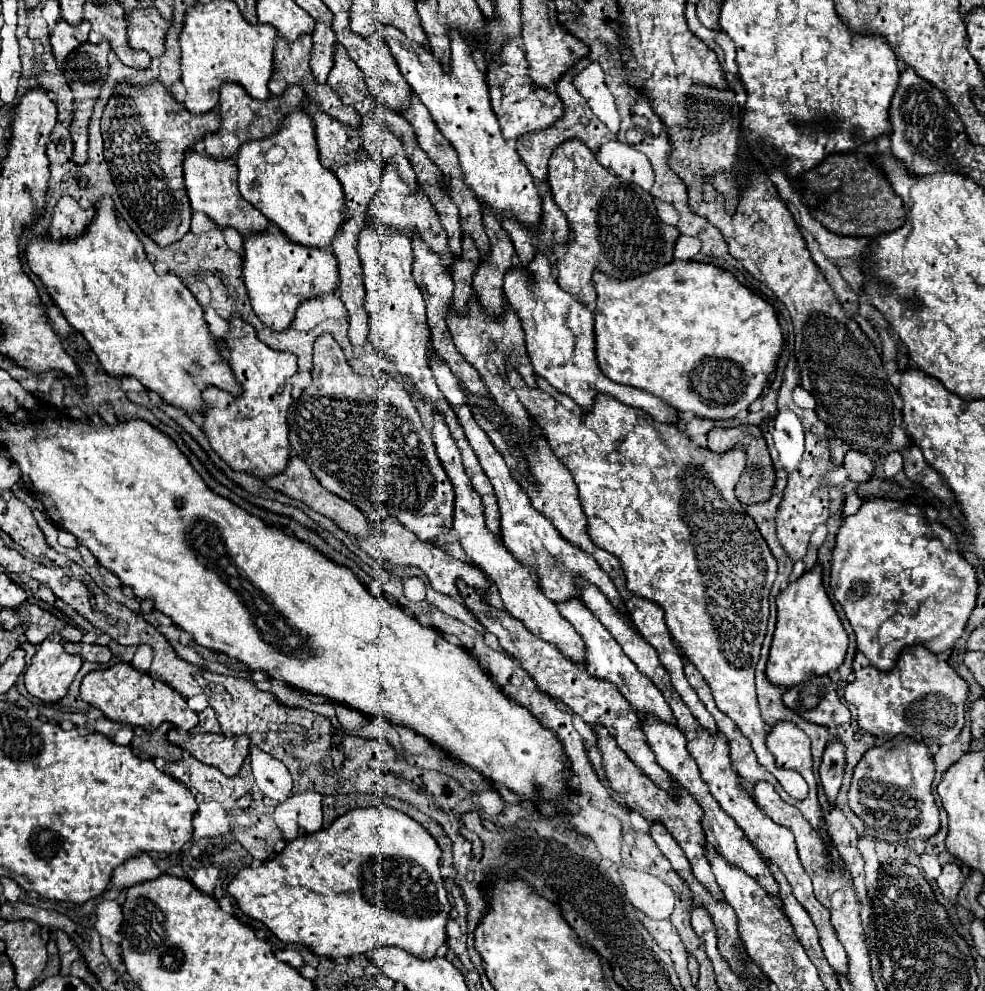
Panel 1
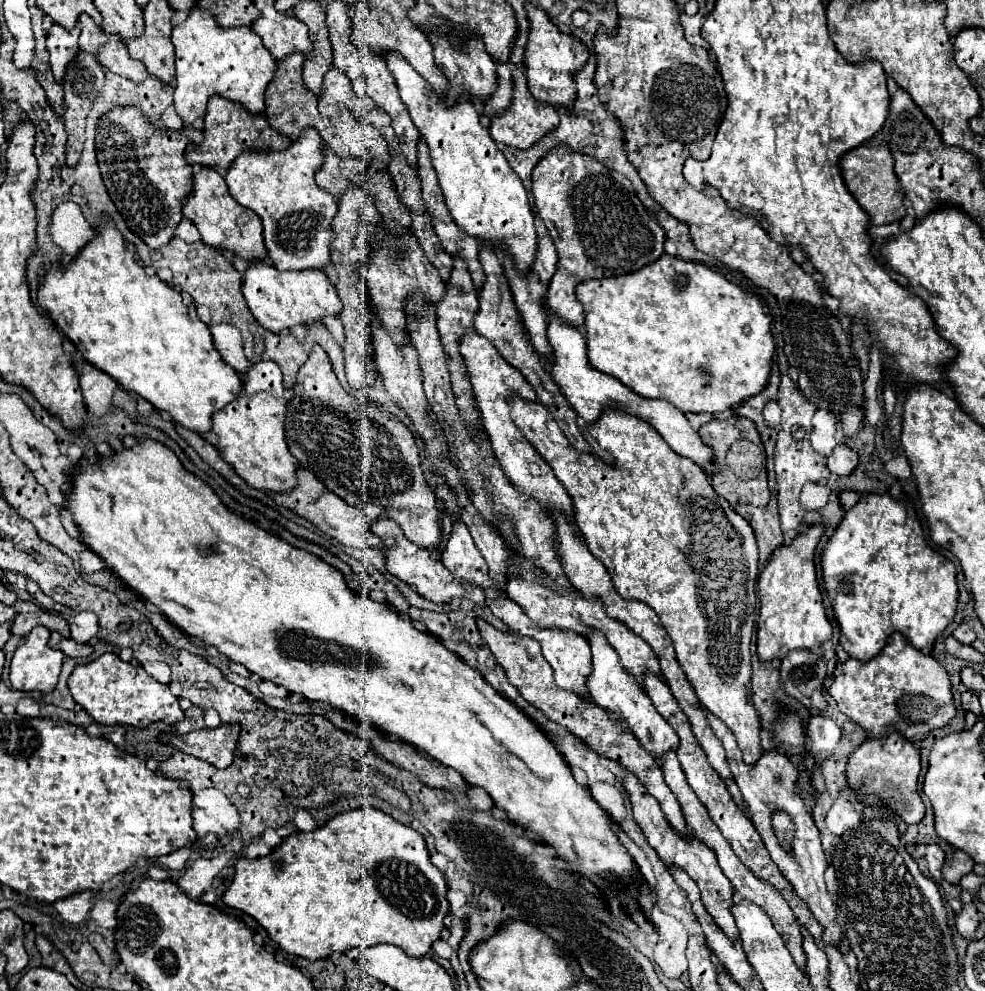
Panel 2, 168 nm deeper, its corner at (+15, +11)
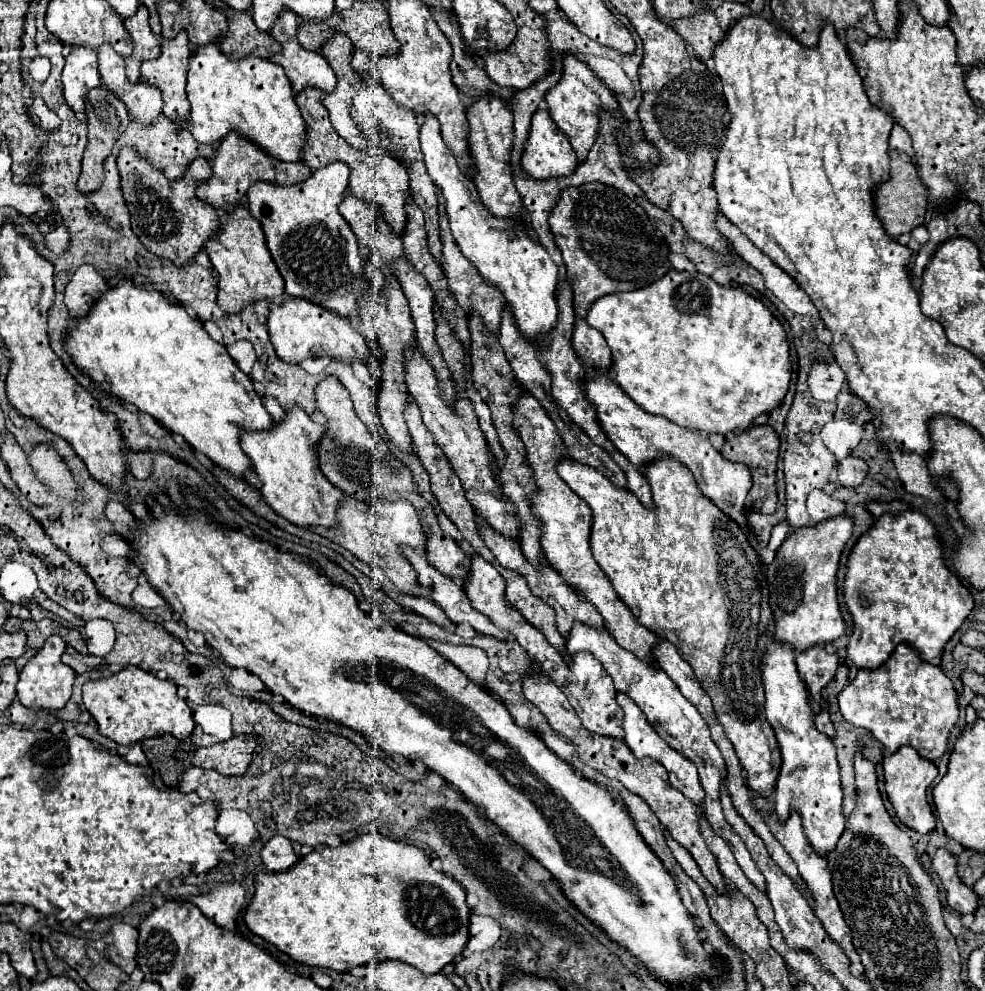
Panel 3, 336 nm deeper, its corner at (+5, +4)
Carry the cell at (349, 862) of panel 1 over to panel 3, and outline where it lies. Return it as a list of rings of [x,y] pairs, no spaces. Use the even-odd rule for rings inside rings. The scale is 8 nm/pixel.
[[[367,832],[367,834],[359,834],[355,840],[345,842],[337,848],[331,846],[319,846],[313,852],[309,852],[307,856],[299,858],[297,864],[293,864],[289,870],[285,872],[259,872],[255,876],[255,894],[249,902],[249,906],[245,908],[243,920],[249,926],[249,930],[261,938],[265,938],[267,942],[275,944],[281,952],[289,954],[295,962],[307,964],[307,966],[317,966],[317,968],[327,968],[327,970],[337,970],[337,972],[347,972],[353,966],[361,966],[361,964],[373,964],[373,962],[381,962],[381,960],[401,960],[407,962],[411,966],[415,966],[417,970],[421,970],[423,974],[437,974],[441,972],[441,968],[449,962],[455,960],[457,954],[463,952],[467,940],[469,940],[469,912],[471,908],[465,902],[465,890],[461,888],[459,882],[455,882],[451,876],[447,876],[441,870],[431,868],[431,856],[413,844],[405,844],[405,842],[397,842],[389,836],[383,836],[379,832]]]

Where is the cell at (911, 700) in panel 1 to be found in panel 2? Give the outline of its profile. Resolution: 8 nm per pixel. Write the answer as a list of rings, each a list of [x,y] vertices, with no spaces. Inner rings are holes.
[[[901,633],[893,635],[891,643],[887,643],[885,649],[871,661],[849,659],[841,667],[841,673],[833,679],[833,685],[829,687],[829,695],[837,701],[839,711],[845,713],[857,725],[861,725],[871,737],[883,737],[889,729],[893,729],[899,731],[909,741],[919,741],[927,737],[933,729],[945,727],[955,717],[951,683],[945,667],[941,667],[931,655],[913,649],[913,645],[909,645],[909,641]]]

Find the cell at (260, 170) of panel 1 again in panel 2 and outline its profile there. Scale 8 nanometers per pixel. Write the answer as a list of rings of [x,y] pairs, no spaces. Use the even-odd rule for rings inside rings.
[[[307,129],[297,141],[291,143],[291,147],[289,147],[287,151],[281,151],[281,153],[241,153],[241,157],[237,157],[237,161],[227,169],[225,181],[227,181],[227,185],[229,185],[229,193],[231,193],[233,199],[239,201],[245,209],[251,209],[251,211],[255,211],[255,213],[259,215],[259,219],[261,219],[261,223],[263,223],[263,237],[265,237],[265,245],[267,245],[269,259],[271,259],[273,267],[279,269],[279,271],[303,271],[303,269],[321,269],[321,271],[325,271],[325,269],[331,265],[331,255],[329,255],[329,253],[331,253],[331,243],[333,243],[333,239],[335,239],[335,233],[333,233],[331,223],[333,223],[333,219],[335,219],[335,215],[337,215],[337,201],[335,201],[335,197],[329,197],[329,195],[315,183],[315,173],[319,171],[319,167],[321,167],[321,163],[323,163],[321,145],[323,145],[323,141],[321,141],[319,133],[317,133],[315,129]]]

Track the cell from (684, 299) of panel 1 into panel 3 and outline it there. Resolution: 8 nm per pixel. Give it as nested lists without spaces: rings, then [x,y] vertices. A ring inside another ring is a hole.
[[[669,270],[659,282],[653,282],[653,284],[645,286],[645,288],[639,288],[639,290],[633,290],[633,292],[615,292],[611,296],[603,296],[595,304],[591,304],[591,308],[587,312],[587,322],[591,326],[595,326],[605,336],[605,340],[607,340],[607,344],[611,348],[613,364],[609,368],[609,376],[645,412],[651,412],[651,414],[657,414],[657,416],[665,416],[667,420],[675,422],[681,428],[695,430],[695,432],[705,432],[705,434],[711,434],[711,432],[727,434],[727,432],[733,432],[737,428],[739,430],[747,430],[751,426],[751,420],[755,416],[767,414],[775,406],[779,406],[781,400],[785,398],[787,390],[789,390],[789,380],[791,380],[789,344],[787,344],[787,336],[785,336],[785,330],[783,330],[781,322],[771,314],[771,310],[759,298],[747,294],[739,286],[721,286],[715,280],[711,280],[711,276],[705,276],[701,272],[677,272],[677,270]]]

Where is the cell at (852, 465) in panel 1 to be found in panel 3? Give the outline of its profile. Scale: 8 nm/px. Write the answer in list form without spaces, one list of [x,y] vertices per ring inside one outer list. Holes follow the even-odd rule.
[[[847,456],[847,458],[839,460],[837,472],[839,472],[841,486],[859,486],[867,476],[867,464],[861,458]]]

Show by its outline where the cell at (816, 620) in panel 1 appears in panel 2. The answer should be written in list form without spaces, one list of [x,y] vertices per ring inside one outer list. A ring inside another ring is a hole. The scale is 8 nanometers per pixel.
[[[811,525],[805,527],[789,545],[781,545],[779,549],[773,551],[767,567],[759,575],[759,599],[761,599],[761,609],[759,609],[759,621],[757,621],[757,655],[761,661],[771,661],[775,657],[783,659],[789,651],[793,649],[811,649],[815,643],[829,641],[833,635],[831,623],[825,615],[819,583],[817,583],[817,573],[815,573],[815,547],[823,535],[823,525]]]

